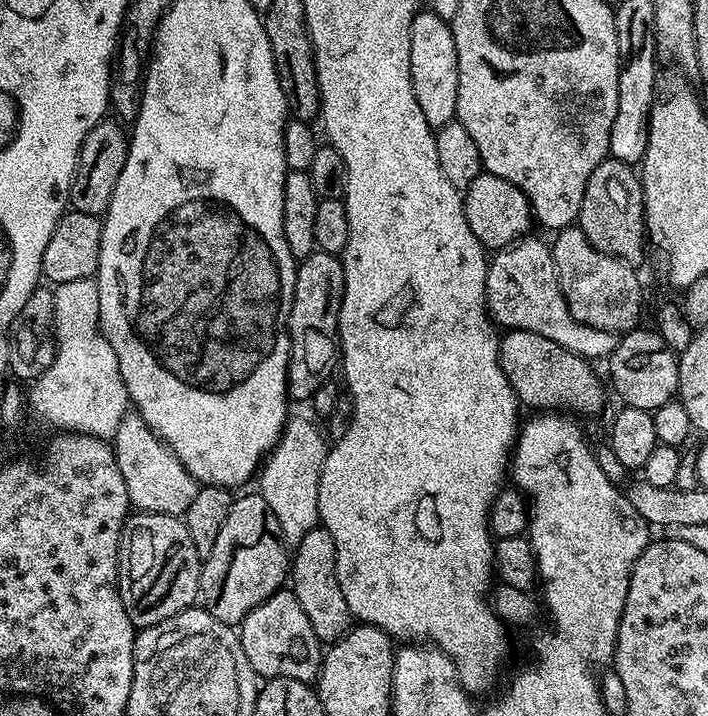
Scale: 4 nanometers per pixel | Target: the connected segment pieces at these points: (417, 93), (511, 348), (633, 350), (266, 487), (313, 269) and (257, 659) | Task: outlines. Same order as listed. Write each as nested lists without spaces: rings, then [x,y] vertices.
[[[431,10],[417,11],[410,26],[410,82],[414,86],[414,98],[418,98],[418,106],[428,125],[433,130],[446,126],[456,119],[458,106],[458,50],[454,46],[454,34],[451,23],[443,20]]]
[[[517,328],[505,331],[500,336],[500,349],[498,358],[502,366],[502,374],[510,382],[514,390],[517,401],[521,405],[536,408],[532,410],[556,410],[559,404],[569,404],[572,408],[577,408],[584,416],[596,416],[604,408],[604,388],[600,385],[600,380],[596,377],[596,372],[591,363],[583,360],[578,354],[570,354],[570,350],[562,350],[558,342],[550,342],[550,338],[539,338]]]
[[[637,326],[617,339],[616,349],[612,351],[606,367],[612,371],[612,384],[627,407],[653,413],[658,406],[670,402],[679,393],[680,362],[677,353],[668,349],[655,330],[644,327]]]
[[[293,415],[285,421],[284,429],[280,433],[280,440],[272,449],[261,467],[258,481],[260,480],[259,495],[266,499],[267,505],[278,519],[279,530],[285,543],[294,548],[300,544],[302,538],[319,523],[317,514],[317,490],[318,482],[321,480],[322,466],[327,456],[328,442],[323,431],[310,420]]]
[[[314,251],[308,255],[305,260],[299,261],[296,270],[296,281],[294,282],[294,298],[290,306],[290,318],[288,319],[288,337],[292,339],[292,353],[288,359],[288,395],[293,401],[304,400],[311,401],[312,395],[318,390],[318,386],[322,386],[329,379],[328,376],[332,372],[332,367],[338,364],[338,333],[340,331],[340,307],[342,306],[342,298],[344,297],[344,266],[340,256],[332,256],[328,252]]]
[[[281,590],[270,594],[266,602],[254,606],[250,614],[238,625],[238,635],[242,650],[246,650],[246,662],[260,678],[281,676],[294,678],[303,684],[312,684],[319,677],[322,663],[322,645],[302,610],[302,602],[291,590]]]

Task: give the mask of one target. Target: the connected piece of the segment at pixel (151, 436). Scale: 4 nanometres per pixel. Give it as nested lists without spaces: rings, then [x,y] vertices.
[[[139,414],[122,418],[114,437],[114,451],[118,470],[122,470],[122,482],[126,482],[128,502],[133,509],[183,517],[190,502],[194,502],[198,481],[185,470],[172,449]]]

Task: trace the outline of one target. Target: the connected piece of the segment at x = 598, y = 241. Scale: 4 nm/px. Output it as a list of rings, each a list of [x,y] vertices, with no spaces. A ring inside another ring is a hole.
[[[609,158],[594,166],[594,174],[590,174],[590,182],[586,182],[586,190],[582,194],[578,227],[598,250],[617,256],[619,260],[636,262],[644,252],[644,244],[646,248],[646,229],[644,188],[633,165]]]

